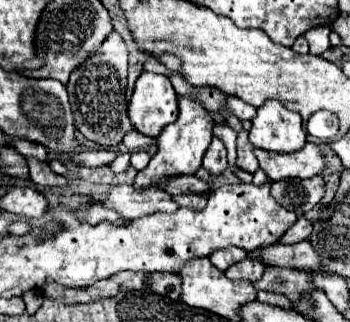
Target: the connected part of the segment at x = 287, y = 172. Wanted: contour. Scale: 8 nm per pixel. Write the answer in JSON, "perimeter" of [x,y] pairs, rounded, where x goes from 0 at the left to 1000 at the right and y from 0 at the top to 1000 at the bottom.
{"perimeter":[[[874,447],[863,466],[834,478],[783,478],[766,466],[726,466],[743,522],[771,559],[806,553],[891,553],[920,540],[931,516],[931,484],[909,447]]]}

